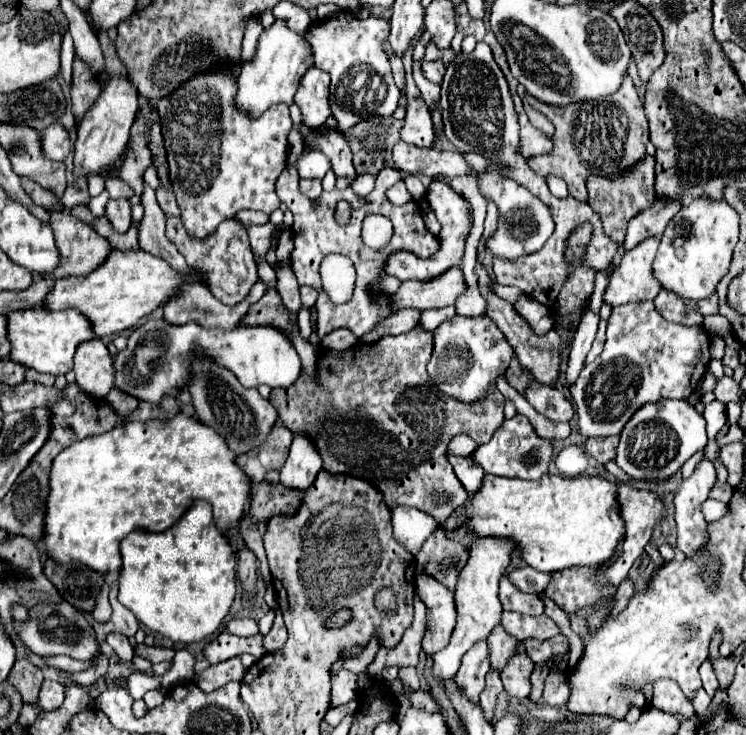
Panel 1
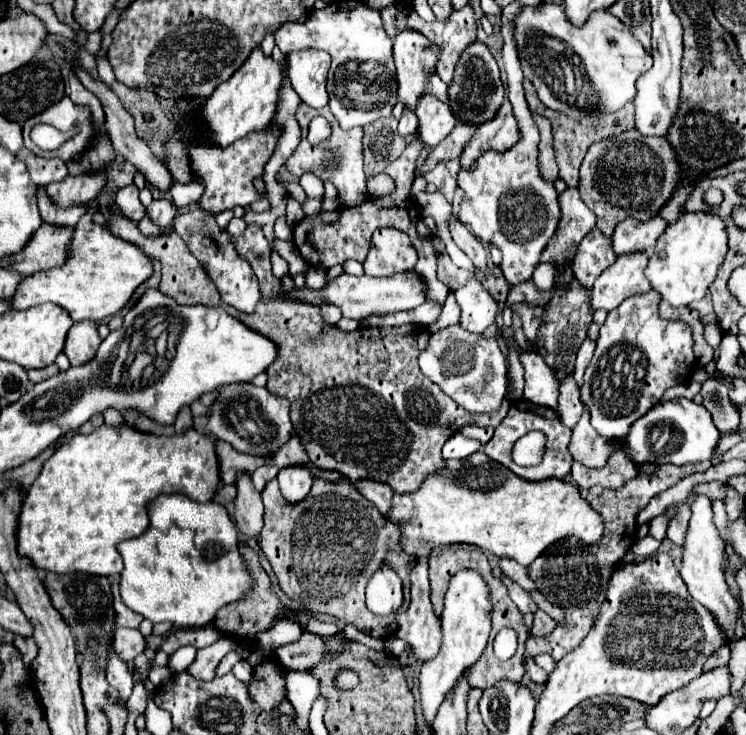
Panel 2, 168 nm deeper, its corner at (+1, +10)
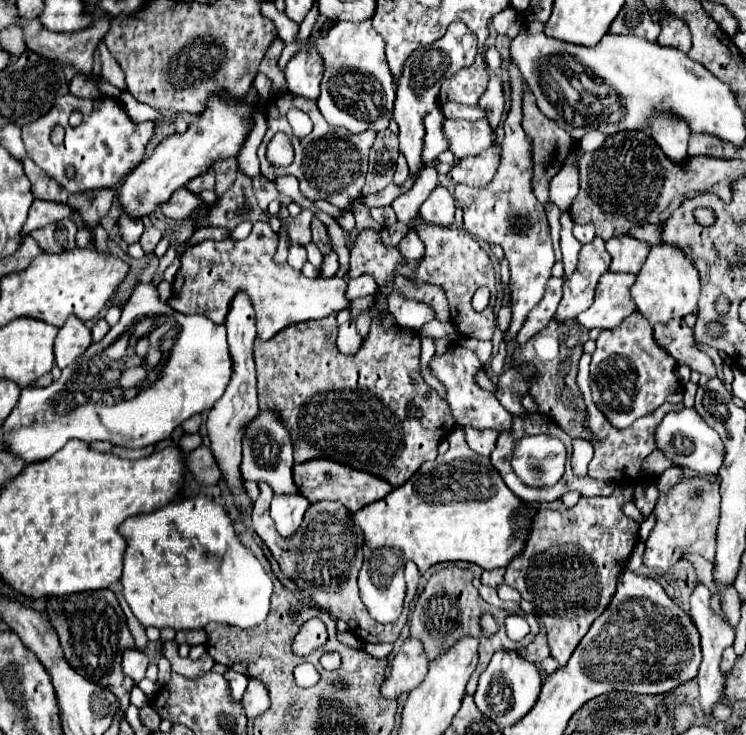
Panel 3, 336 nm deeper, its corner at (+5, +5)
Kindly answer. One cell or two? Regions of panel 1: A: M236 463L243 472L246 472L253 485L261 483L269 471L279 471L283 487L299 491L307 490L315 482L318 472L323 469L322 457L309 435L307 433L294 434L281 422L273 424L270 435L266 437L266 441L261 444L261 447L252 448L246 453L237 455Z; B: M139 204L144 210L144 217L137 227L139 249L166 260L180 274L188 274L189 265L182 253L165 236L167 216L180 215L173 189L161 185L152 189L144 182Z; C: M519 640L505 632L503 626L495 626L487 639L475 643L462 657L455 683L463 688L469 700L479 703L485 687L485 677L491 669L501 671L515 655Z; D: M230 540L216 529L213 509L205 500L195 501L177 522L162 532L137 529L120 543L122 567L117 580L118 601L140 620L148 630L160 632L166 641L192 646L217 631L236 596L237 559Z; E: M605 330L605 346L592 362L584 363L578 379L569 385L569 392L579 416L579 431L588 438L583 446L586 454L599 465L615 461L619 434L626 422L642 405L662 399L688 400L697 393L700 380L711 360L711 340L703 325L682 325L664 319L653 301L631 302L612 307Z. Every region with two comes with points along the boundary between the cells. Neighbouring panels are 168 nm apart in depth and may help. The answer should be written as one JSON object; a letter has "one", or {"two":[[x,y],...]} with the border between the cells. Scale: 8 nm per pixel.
{"A":{"two":[[295,434],[291,439],[286,459],[280,470]]},"B":{"two":[[155,189],[157,203],[167,215]]},"C":{"two":[[487,639],[486,646],[489,650],[491,668]]},"D":"one","E":{"two":[[618,435],[610,434],[588,439]]}}

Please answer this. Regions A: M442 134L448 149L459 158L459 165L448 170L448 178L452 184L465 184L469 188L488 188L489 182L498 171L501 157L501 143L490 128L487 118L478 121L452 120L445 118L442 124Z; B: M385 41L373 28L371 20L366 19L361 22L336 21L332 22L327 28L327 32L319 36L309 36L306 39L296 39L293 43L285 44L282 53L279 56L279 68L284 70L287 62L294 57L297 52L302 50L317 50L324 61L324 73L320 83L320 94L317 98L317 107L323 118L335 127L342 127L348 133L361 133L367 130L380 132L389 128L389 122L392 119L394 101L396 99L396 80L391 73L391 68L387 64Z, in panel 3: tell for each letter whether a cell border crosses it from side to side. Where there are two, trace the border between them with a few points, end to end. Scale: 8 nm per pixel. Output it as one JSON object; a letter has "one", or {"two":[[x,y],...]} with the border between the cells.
{"A":{"two":[[495,137],[488,146],[477,154],[463,157],[460,160]]},"B":"one"}

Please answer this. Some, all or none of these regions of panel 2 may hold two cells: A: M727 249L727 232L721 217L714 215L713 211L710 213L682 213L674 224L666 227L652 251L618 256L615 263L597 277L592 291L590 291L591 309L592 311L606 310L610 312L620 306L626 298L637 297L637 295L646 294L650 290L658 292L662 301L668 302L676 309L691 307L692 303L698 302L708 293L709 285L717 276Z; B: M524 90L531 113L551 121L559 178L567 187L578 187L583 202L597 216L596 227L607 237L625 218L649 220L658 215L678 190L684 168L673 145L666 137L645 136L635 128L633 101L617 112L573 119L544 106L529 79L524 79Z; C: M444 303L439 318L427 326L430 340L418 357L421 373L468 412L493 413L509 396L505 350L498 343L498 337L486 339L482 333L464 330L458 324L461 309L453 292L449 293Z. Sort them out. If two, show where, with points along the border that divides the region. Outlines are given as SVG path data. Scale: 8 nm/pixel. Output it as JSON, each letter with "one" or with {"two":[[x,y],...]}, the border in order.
{"A":{"two":[[649,252],[643,272],[652,289]]},"B":{"two":[[634,128],[603,137],[586,150],[579,167],[578,186]]},"C":{"two":[[457,323],[447,325],[430,335]]}}

